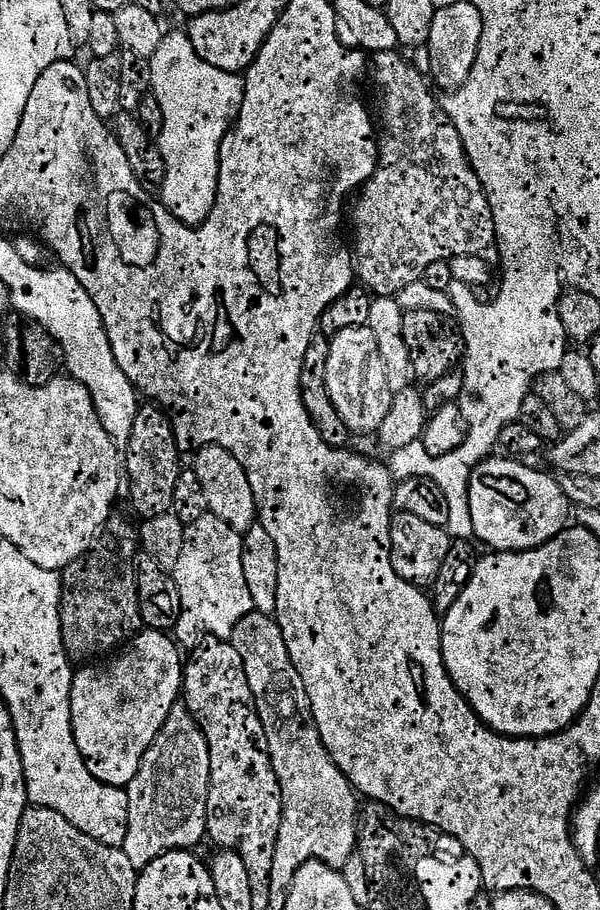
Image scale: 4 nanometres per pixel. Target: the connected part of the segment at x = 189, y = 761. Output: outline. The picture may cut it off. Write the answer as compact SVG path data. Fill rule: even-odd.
M167 722L162 726L158 738L146 750L138 774L128 783L126 789L127 828L122 851L132 863L133 869L143 870L154 858L167 852L195 849L195 844L205 839L207 828L206 788L202 783L201 767L195 763L192 735L189 727L178 722Z

